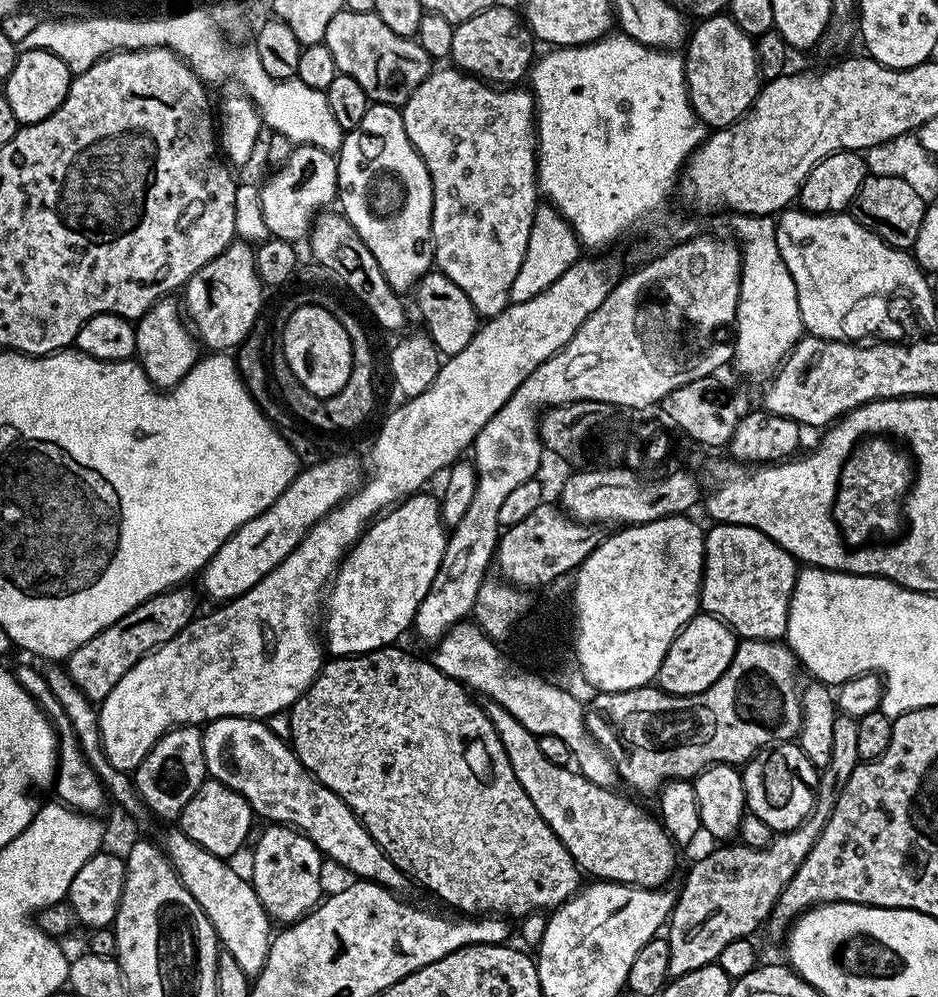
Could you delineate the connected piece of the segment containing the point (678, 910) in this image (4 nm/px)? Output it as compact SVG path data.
M837 715L830 762L818 776L816 804L797 828L773 835L767 848L751 848L739 842L716 846L720 848L706 853L701 860L689 866L684 885L676 892L676 904L666 926L666 939L670 946L667 970L671 979L715 963L728 944L751 937L752 932L759 926L761 929L771 916L772 907L778 902L782 890L786 890L790 878L798 874L798 866L806 862L806 854L814 850L814 842L818 842L846 782L850 782L850 774L854 774L856 767L862 763L858 754L856 721L852 716Z

